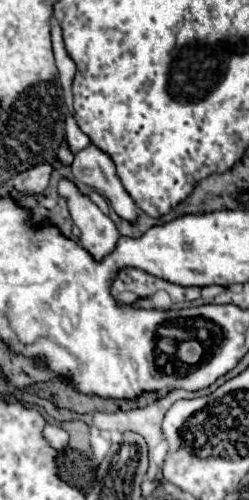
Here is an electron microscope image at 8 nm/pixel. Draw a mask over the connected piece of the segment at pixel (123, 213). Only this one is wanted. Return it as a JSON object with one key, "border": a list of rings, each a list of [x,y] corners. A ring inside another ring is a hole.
{"border":[[[96,145],[78,151],[72,163],[72,173],[76,181],[82,181],[96,189],[98,193],[102,193],[122,219],[128,221],[136,219],[138,209],[132,197],[126,193],[124,185],[120,183],[116,175],[116,165],[106,151],[98,149]]]}

